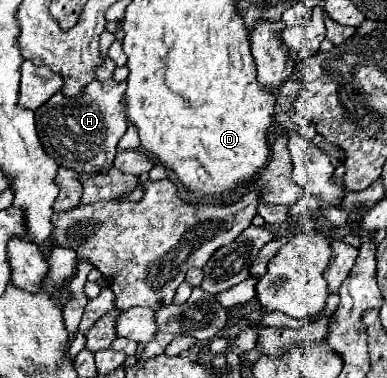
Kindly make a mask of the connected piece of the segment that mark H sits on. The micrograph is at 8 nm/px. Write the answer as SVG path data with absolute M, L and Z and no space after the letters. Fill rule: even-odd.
M92 81L80 97L52 95L36 115L36 129L46 153L60 165L76 173L102 173L112 167L116 145L128 127L124 105L126 81Z

